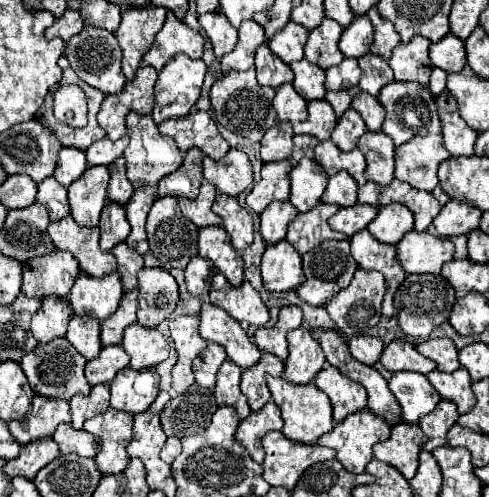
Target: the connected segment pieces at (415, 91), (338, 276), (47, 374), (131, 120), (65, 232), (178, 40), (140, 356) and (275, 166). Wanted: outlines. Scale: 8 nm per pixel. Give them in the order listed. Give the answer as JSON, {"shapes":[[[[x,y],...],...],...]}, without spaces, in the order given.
{"shapes":[[[[389,82],[381,94],[379,102],[385,106],[387,116],[385,116],[385,134],[393,138],[395,146],[405,144],[411,140],[415,134],[427,136],[427,134],[441,134],[441,124],[439,124],[439,114],[435,106],[435,98],[429,92],[429,86],[419,84],[419,82]]],[[[327,240],[319,244],[315,250],[303,254],[303,272],[307,280],[297,288],[297,294],[301,300],[305,300],[311,306],[327,304],[339,290],[349,286],[355,270],[357,270],[357,262],[349,254],[349,242],[347,240]]],[[[57,338],[47,344],[37,344],[35,350],[27,352],[21,360],[21,368],[29,380],[35,394],[45,398],[71,400],[75,394],[89,394],[91,386],[83,374],[87,360],[67,342],[67,338]]],[[[137,112],[127,114],[127,130],[129,130],[129,146],[125,150],[125,160],[127,160],[127,178],[129,182],[139,188],[145,184],[157,184],[165,174],[171,174],[183,164],[181,150],[177,148],[177,142],[169,136],[163,136],[157,130],[157,124],[153,122],[151,116],[143,116]]],[[[71,214],[49,224],[49,236],[55,242],[57,250],[71,252],[79,268],[89,276],[103,276],[117,270],[115,256],[99,248],[99,228],[79,226]]],[[[167,12],[165,26],[155,36],[155,42],[151,50],[143,56],[143,62],[153,66],[155,70],[161,70],[169,62],[169,58],[173,58],[179,52],[185,52],[189,58],[201,58],[203,36],[193,28],[189,28],[175,14]]],[[[131,324],[125,330],[123,350],[131,356],[131,368],[143,370],[157,366],[169,356],[169,342],[157,328],[145,328],[139,324]]],[[[293,160],[263,164],[261,180],[253,186],[247,196],[247,206],[255,212],[263,212],[273,200],[287,202],[289,200],[289,172],[293,168]]]]}

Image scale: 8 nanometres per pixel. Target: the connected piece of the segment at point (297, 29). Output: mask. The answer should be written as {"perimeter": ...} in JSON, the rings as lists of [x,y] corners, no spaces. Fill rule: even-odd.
{"perimeter":[[[289,22],[283,30],[279,30],[271,40],[269,48],[275,56],[279,56],[285,64],[291,64],[303,58],[303,48],[309,38],[309,30],[295,22]]]}

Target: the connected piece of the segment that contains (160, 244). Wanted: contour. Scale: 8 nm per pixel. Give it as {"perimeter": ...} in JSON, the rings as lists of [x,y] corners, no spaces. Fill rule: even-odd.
{"perimeter":[[[175,196],[157,198],[153,202],[147,218],[147,238],[149,238],[151,252],[161,260],[165,270],[171,270],[171,268],[183,270],[187,262],[197,254],[197,226],[181,214]]]}

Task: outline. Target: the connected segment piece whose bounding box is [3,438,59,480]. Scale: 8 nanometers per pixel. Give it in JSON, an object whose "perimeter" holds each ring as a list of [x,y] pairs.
{"perimeter":[[[41,438],[41,440],[29,442],[27,446],[21,446],[21,454],[15,460],[9,460],[5,464],[3,472],[9,478],[23,476],[23,478],[33,480],[35,474],[57,456],[59,456],[59,448],[55,446],[55,440],[53,438]]]}

